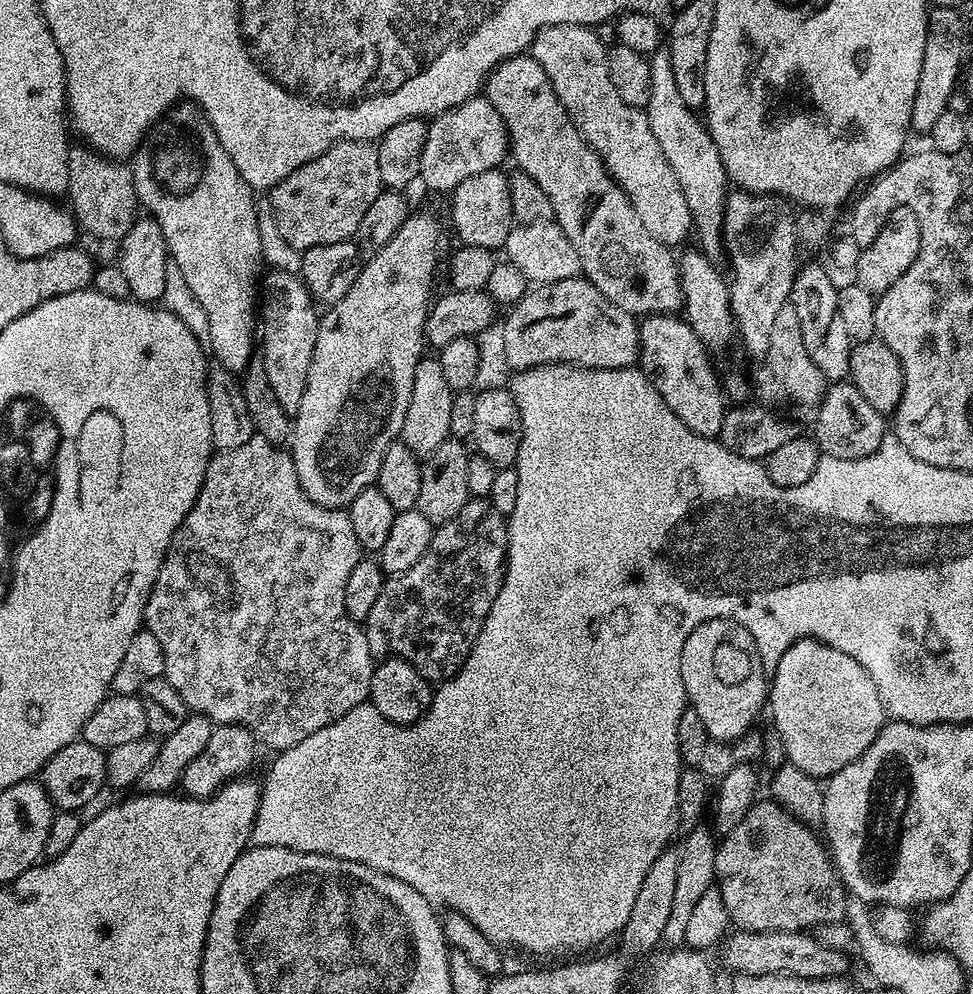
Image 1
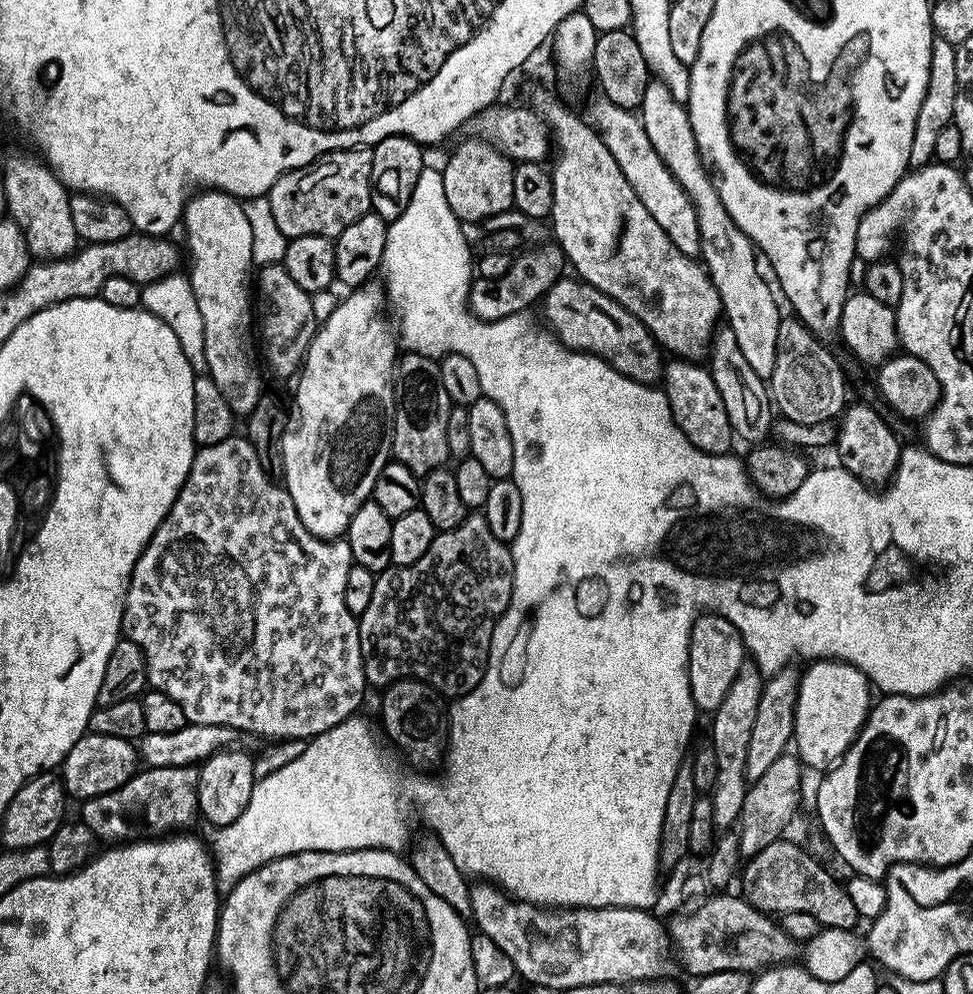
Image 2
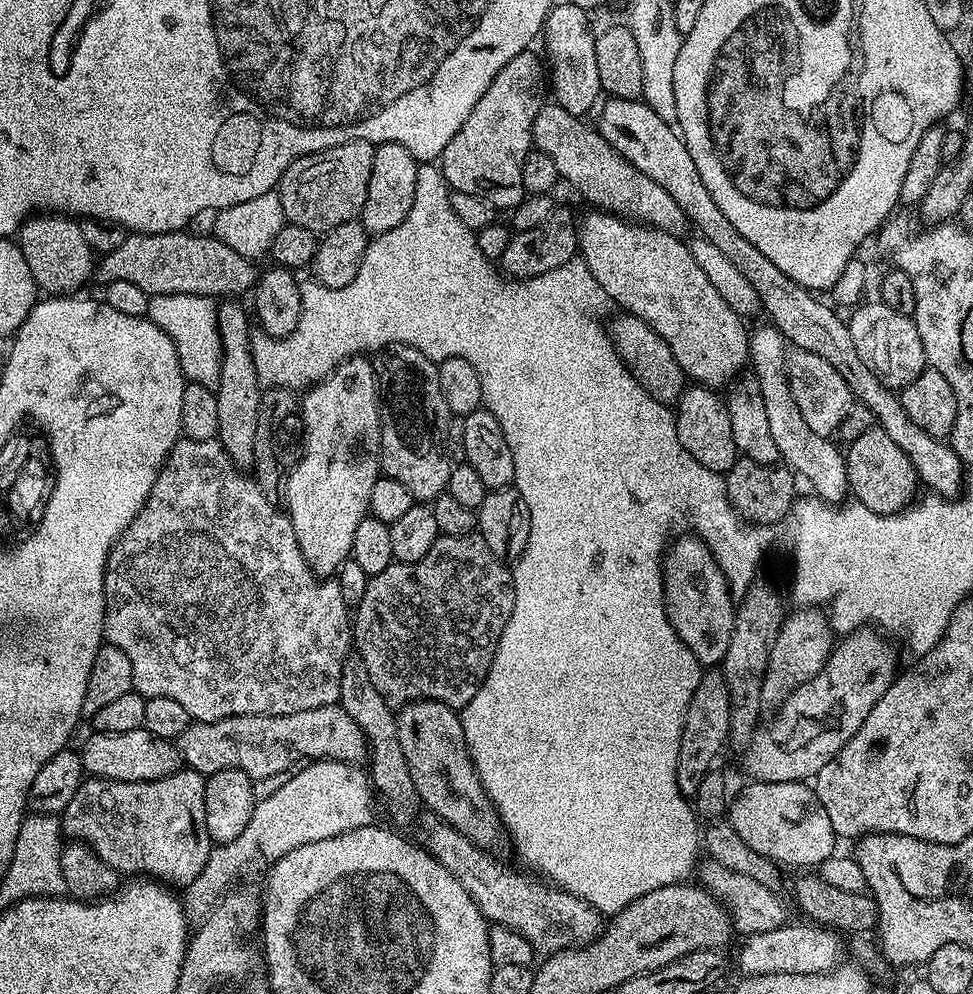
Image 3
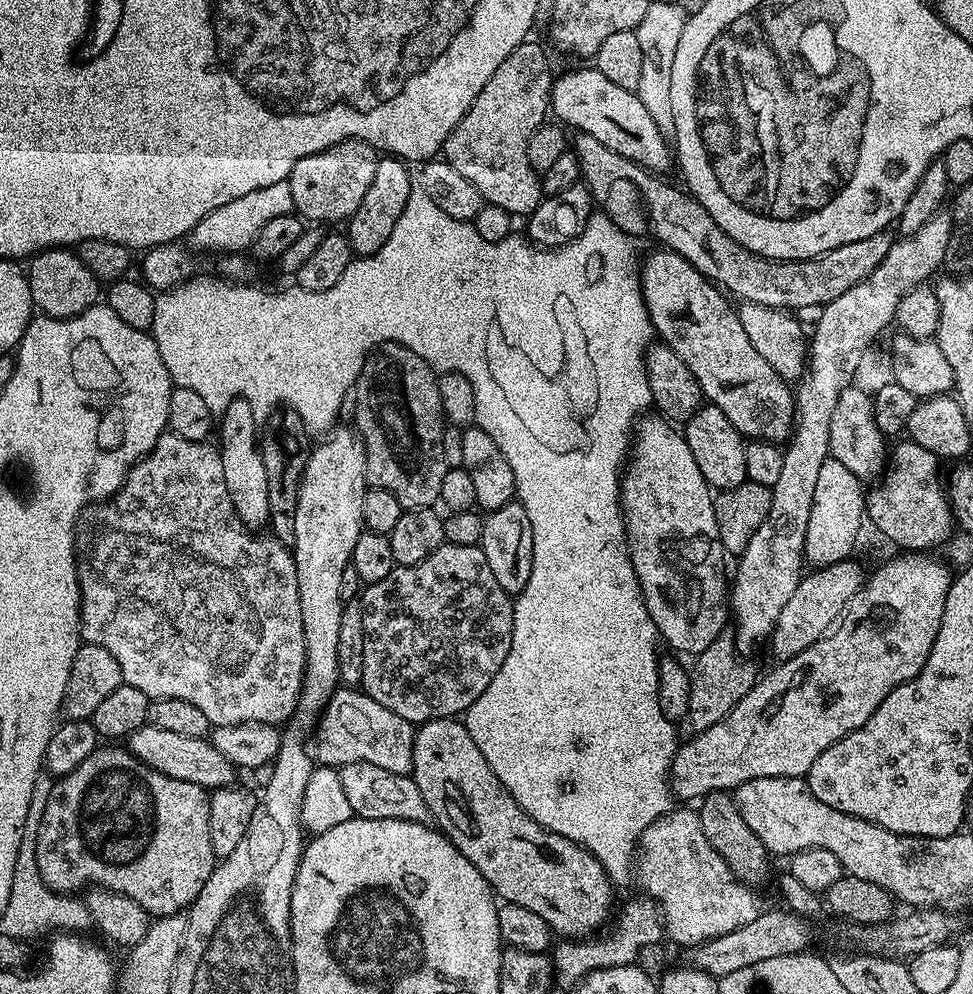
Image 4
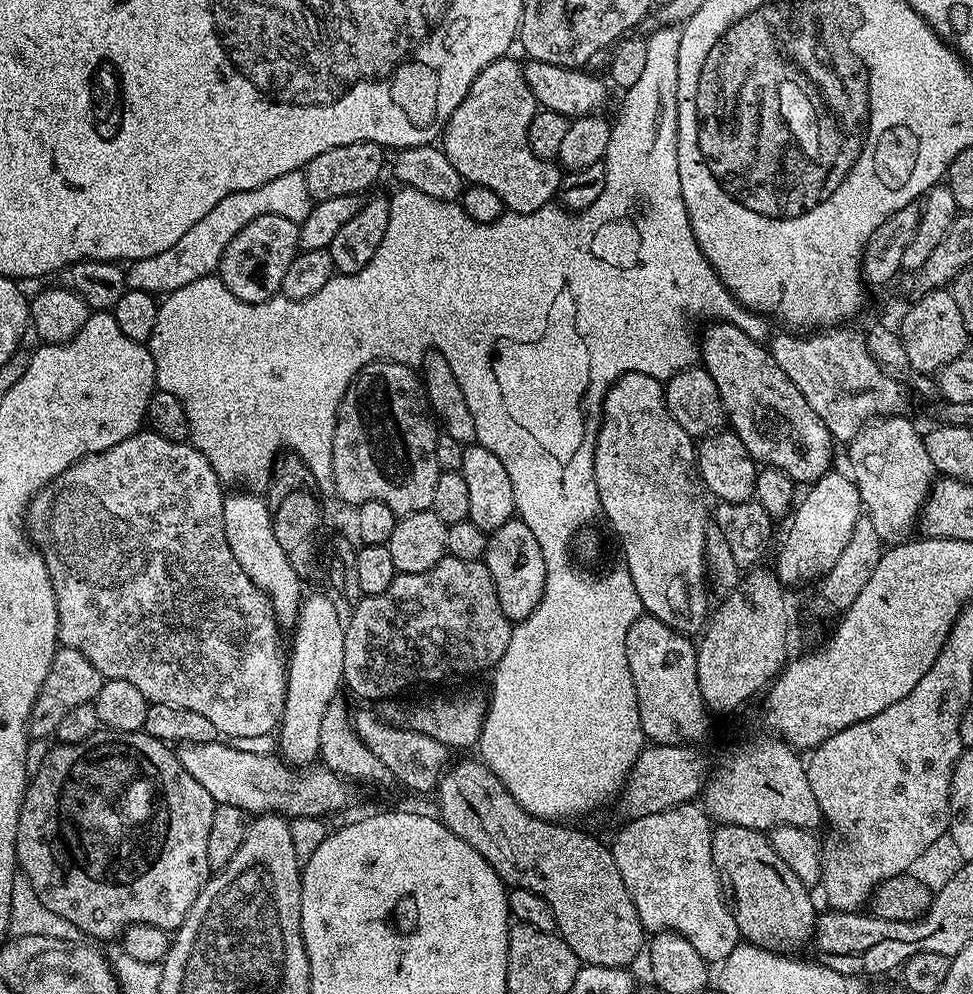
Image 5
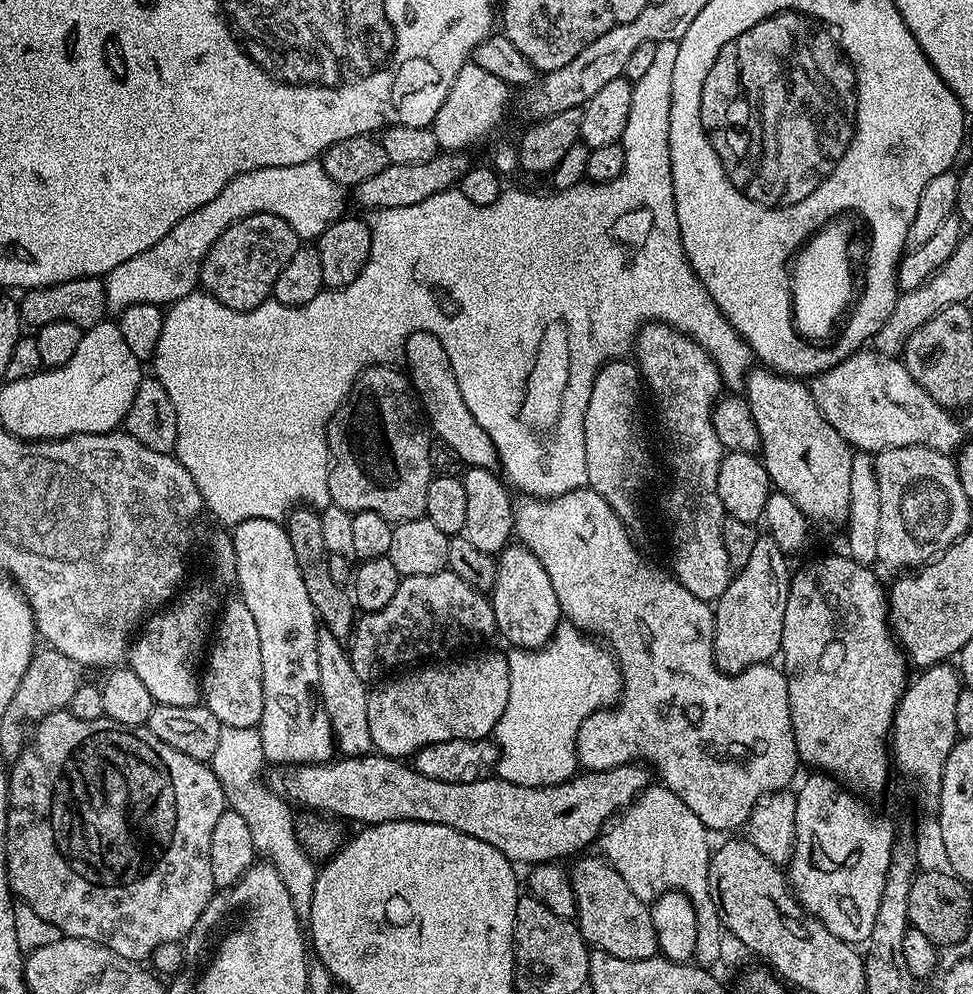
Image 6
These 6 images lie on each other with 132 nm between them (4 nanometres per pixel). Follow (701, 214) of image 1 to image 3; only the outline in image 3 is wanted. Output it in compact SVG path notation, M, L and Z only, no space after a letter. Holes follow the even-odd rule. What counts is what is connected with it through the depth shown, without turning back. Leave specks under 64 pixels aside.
M763 322L755 329L751 329L748 338L748 360L751 371L754 373L760 393L762 403L766 406L766 419L770 422L770 434L774 437L775 444L782 457L783 463L794 466L797 477L808 479L808 484L813 493L819 499L825 500L828 504L837 506L845 503L849 499L848 475L846 466L848 465L845 453L836 449L838 447L835 439L814 434L810 430L806 418L802 418L802 410L798 410L798 402L794 402L794 394L790 392L788 385L788 362L786 359L786 341L773 324Z

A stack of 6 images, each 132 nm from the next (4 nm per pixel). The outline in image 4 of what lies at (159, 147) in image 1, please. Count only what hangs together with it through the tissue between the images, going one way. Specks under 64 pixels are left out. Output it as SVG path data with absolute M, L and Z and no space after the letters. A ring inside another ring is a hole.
M232 400L226 406L218 420L218 436L220 432L220 457L222 458L222 475L226 478L226 494L230 494L232 511L238 514L238 518L249 528L249 530L260 530L260 527L269 523L270 505L269 493L266 486L265 463L258 447L258 420L256 424L255 409L252 404L245 400Z

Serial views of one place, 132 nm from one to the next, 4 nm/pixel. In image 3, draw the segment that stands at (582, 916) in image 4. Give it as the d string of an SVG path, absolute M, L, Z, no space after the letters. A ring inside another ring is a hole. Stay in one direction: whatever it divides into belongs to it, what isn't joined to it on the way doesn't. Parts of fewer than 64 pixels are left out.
M415 700L395 713L398 739L420 803L480 848L492 850L502 840L500 815L490 802L466 746L460 712L433 700Z

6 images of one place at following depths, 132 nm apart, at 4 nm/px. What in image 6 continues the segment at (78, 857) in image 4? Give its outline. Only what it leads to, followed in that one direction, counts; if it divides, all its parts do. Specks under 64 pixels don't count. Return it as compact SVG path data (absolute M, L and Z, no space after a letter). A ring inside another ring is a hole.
M67 710L51 712L35 725L36 733L31 733L18 759L11 761L8 773L8 817L6 818L6 866L8 886L13 897L34 910L46 922L58 926L58 930L73 940L89 940L95 944L122 954L122 958L144 962L151 957L158 946L166 942L180 944L194 930L194 922L202 918L202 910L211 902L217 891L214 874L210 874L210 838L214 835L214 825L226 810L224 791L213 774L211 767L203 760L195 760L174 746L166 746L147 727L124 728L110 719L87 720L74 718Z

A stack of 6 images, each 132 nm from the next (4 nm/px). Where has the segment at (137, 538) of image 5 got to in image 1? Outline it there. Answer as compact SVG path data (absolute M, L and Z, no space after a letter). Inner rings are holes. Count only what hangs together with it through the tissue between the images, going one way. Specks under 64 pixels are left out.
M257 434L252 435L250 442L246 442L242 446L234 446L234 450L226 450L225 452L217 451L213 455L212 461L206 466L206 478L202 478L202 490L198 490L198 498L194 502L190 514L186 514L184 524L174 534L172 545L168 548L168 552L164 556L160 573L154 582L152 593L144 607L143 627L150 634L154 634L154 638L158 638L158 642L161 643L162 652L166 658L163 679L168 680L170 686L174 686L174 690L178 690L178 694L182 694L182 702L186 702L189 713L205 716L206 719L212 721L213 725L241 724L242 726L246 726L255 734L257 745L264 747L265 744L266 747L273 748L273 753L276 754L285 752L290 746L298 746L298 742L310 738L310 734L314 734L317 730L322 730L326 726L330 726L330 722L338 722L338 718L342 718L342 714L354 710L354 706L363 704L368 700L368 695L370 694L370 678L372 677L372 669L374 667L374 657L370 646L366 642L366 634L364 633L363 627L350 618L350 615L346 612L345 605L346 582L349 581L350 572L354 569L354 566L358 565L360 559L362 559L362 549L358 538L354 536L354 526L350 526L350 518L348 517L347 511L342 508L323 508L307 496L302 490L302 482L298 482L298 470L294 470L291 451L272 444L267 438Z

